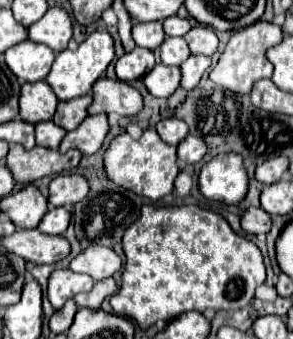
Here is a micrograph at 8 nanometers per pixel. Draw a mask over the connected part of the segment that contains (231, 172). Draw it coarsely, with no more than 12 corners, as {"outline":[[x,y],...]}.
{"outline":[[217,155],[199,173],[209,201],[239,205],[247,171],[239,155]]}

